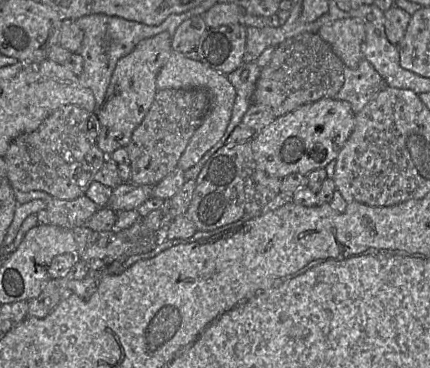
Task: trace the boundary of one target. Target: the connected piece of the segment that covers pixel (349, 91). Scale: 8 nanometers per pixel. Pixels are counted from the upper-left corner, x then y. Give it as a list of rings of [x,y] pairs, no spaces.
[[[365,59],[355,69],[344,66],[344,83],[334,99],[346,101],[355,114],[386,86],[384,79]]]

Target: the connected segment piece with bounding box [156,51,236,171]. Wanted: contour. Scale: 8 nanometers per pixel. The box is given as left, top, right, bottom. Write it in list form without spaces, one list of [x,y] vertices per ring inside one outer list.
[[[174,51],[158,73],[156,86],[158,90],[199,88],[206,90],[211,97],[209,112],[192,135],[178,162],[177,167],[186,171],[197,164],[203,155],[222,138],[231,119],[236,90],[225,74],[206,66],[200,60],[192,60],[183,53]]]

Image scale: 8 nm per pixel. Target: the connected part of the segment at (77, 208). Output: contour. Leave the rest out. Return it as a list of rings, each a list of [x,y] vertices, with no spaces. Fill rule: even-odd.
[[[83,195],[73,200],[51,198],[47,202],[49,224],[67,228],[85,226],[86,221],[99,209],[87,196]]]

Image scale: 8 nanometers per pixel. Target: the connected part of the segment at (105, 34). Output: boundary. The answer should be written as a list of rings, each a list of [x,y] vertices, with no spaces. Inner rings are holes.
[[[189,10],[180,14],[171,14],[163,23],[157,26],[150,26],[105,14],[90,14],[75,19],[76,24],[84,32],[82,46],[78,52],[84,60],[84,64],[83,71],[78,78],[93,92],[97,109],[104,102],[117,62],[132,52],[136,45],[144,39],[164,31],[167,31],[173,37],[176,29],[186,19],[189,19]]]

